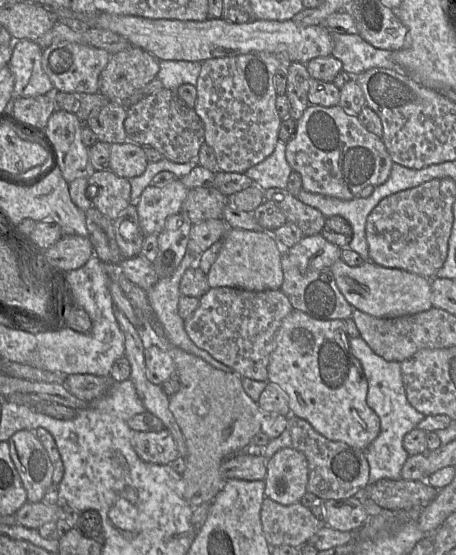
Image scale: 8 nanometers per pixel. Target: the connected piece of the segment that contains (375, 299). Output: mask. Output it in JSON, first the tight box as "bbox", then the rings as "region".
{"bbox":[329,259,432,318],"region":[[[342,259],[329,268],[345,299],[361,312],[376,318],[398,318],[432,308],[431,279],[402,269],[386,268],[371,261],[359,267],[348,266]]]}

